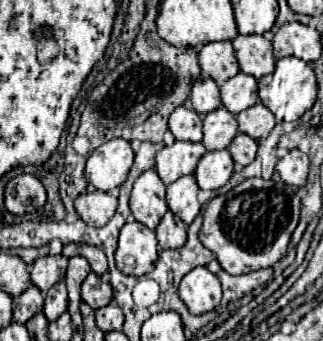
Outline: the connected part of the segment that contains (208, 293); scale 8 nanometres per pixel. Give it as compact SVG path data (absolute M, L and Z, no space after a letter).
M195 267L181 279L179 297L191 315L203 315L219 305L221 283L213 273L207 271L207 267Z

